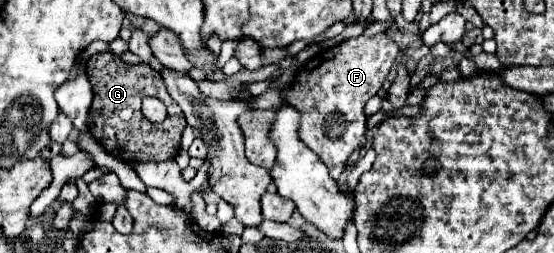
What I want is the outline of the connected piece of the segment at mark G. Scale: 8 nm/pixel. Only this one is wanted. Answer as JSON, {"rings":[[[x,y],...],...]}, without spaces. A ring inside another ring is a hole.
{"rings":[[[95,53],[87,61],[87,79],[95,95],[87,129],[107,153],[125,163],[171,161],[177,157],[181,133],[187,123],[183,111],[179,111],[179,105],[167,93],[159,71],[151,69],[149,65],[129,65],[113,53]],[[145,95],[155,95],[167,105],[169,115],[163,123],[151,123],[143,117],[141,101]]]}

